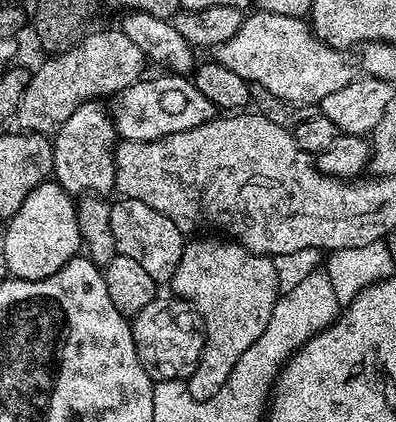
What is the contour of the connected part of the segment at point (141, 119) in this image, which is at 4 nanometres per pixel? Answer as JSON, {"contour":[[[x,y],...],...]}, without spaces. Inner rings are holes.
{"contour":[[[146,76],[116,94],[112,102],[114,105],[111,105],[111,116],[121,141],[163,139],[167,135],[175,135],[179,131],[187,131],[213,120],[215,110],[211,99],[206,99],[188,76],[163,76],[165,77]]]}

